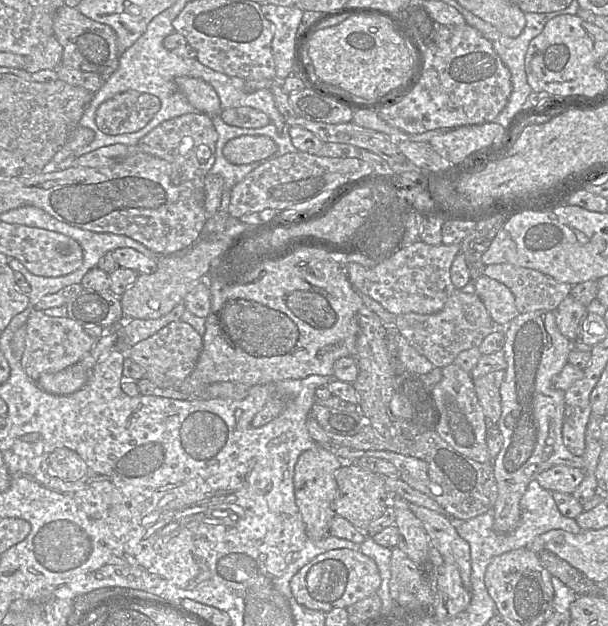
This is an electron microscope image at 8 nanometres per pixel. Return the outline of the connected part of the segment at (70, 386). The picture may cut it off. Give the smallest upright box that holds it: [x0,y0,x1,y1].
[35,364,90,395]

